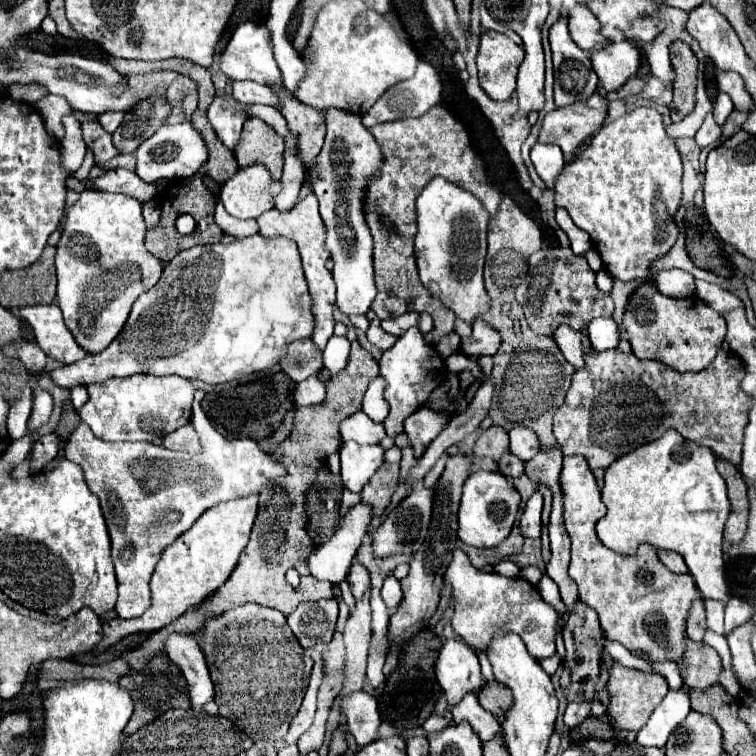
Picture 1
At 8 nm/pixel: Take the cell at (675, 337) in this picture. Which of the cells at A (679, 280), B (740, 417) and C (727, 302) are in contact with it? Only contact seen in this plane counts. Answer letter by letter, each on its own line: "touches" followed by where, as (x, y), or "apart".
A: touches (668, 295)
B: touches (673, 367)
C: touches (708, 305)

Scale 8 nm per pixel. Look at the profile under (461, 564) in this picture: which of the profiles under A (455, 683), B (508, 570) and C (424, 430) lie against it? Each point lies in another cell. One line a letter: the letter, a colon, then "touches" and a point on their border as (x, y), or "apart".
A: touches (468, 645)
B: touches (504, 575)
C: apart

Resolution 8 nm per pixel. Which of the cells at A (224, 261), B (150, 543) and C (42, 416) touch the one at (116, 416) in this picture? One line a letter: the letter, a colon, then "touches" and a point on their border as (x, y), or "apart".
A: touches (142, 373)
B: touches (112, 441)
C: apart

